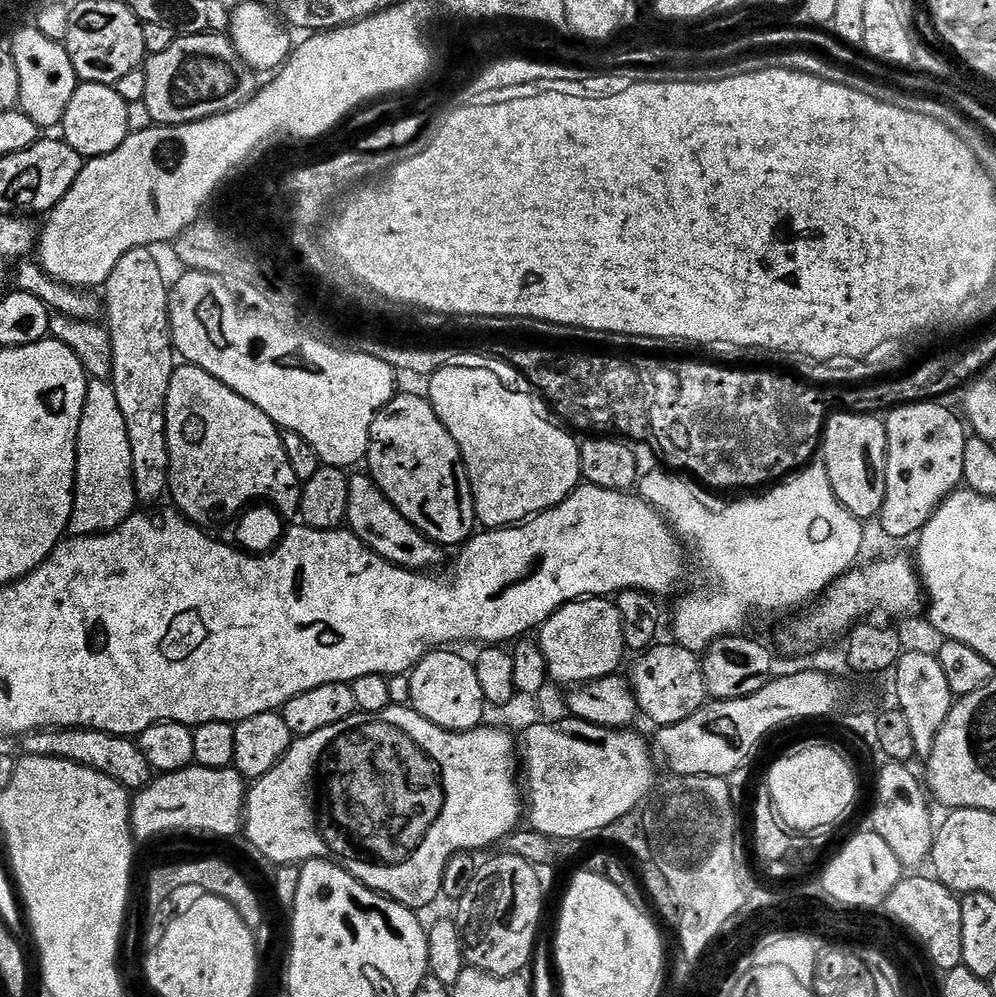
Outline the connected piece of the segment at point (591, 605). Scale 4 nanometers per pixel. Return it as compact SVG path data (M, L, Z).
M585 598L563 604L538 629L540 649L546 658L549 677L567 686L583 686L591 680L613 675L626 657L622 638L622 618L608 598Z

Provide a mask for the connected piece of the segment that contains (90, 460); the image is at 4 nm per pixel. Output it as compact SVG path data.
M92 380L86 390L86 406L78 426L76 497L67 535L99 536L102 532L112 532L137 508L130 462L130 434L126 434L126 418L122 418L122 410L118 410L118 394L114 394L109 381Z

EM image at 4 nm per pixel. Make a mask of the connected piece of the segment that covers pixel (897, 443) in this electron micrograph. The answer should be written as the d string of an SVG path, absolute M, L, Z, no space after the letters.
M940 402L902 404L886 416L886 502L878 519L886 533L899 542L904 542L907 536L915 537L919 534L936 513L938 505L951 492L957 491L964 479L966 428L959 415L956 417L942 405Z

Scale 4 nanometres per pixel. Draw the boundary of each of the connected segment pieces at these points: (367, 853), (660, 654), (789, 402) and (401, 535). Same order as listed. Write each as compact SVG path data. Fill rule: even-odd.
M389 706L386 710L381 712L374 712L368 715L357 714L346 718L342 722L338 722L334 726L326 726L326 730L318 730L314 734L309 736L302 736L293 739L290 750L285 754L282 759L278 762L278 766L274 766L274 770L270 770L262 778L258 778L254 783L247 789L246 799L244 802L244 827L242 829L243 835L248 835L248 840L265 856L268 860L273 860L276 866L281 865L301 865L305 860L332 860L333 857L337 861L342 862L348 873L352 875L356 880L361 880L364 885L368 888L373 888L374 891L379 892L380 895L388 897L389 900L397 900L400 904L404 904L410 909L421 910L427 906L432 906L436 900L441 896L441 888L443 886L443 872L447 868L447 863L450 862L455 855L460 852L467 853L479 853L479 848L488 848L491 844L499 845L503 841L505 836L510 835L519 829L522 824L522 784L518 779L518 744L508 732L503 732L500 728L488 728L489 726L481 726L475 728L472 732L447 732L445 728L439 728L434 726L434 722L430 722L426 718L422 718L422 714L418 714L416 709L411 706L405 707L393 707Z
M675 642L657 643L635 657L630 683L636 695L636 706L653 720L653 725L665 728L674 726L693 716L709 699L704 665L695 652L686 650Z
M649 358L644 363L644 376L648 376L648 384L652 384L652 392L648 392L648 396L652 396L652 424L656 424L656 440L660 440L660 448L668 452L669 469L679 470L712 490L756 490L759 484L768 486L783 481L805 467L815 457L812 456L815 452L817 455L830 415L828 400L819 387L792 374L756 372L760 370L721 366L719 363L699 364L696 360L676 360L667 364L656 359L660 358Z
M353 475L348 482L350 498L348 499L347 527L374 554L388 560L399 568L410 568L414 572L436 570L444 560L445 549L435 544L428 536L422 535L409 520L382 494L382 490L374 483L371 475Z

